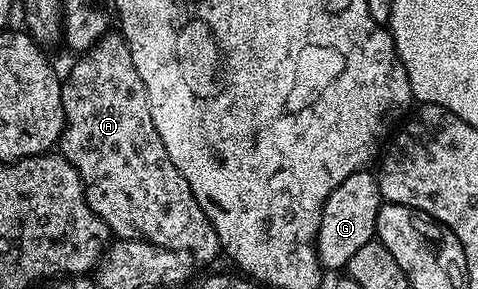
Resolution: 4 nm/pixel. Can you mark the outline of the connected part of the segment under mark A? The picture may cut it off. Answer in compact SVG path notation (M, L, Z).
M118 31L104 33L103 38L76 61L79 62L61 81L65 124L57 149L83 181L83 193L89 207L93 207L116 238L148 241L173 251L185 251L199 263L220 256L213 223L209 223L205 211L201 211L197 199L193 199L185 175L173 167L173 159L169 159L169 151L165 151L165 143L161 143L161 135L157 135L157 127L153 127L145 83L141 83L141 75L137 75L137 67L133 67L133 55L129 55L123 34Z

